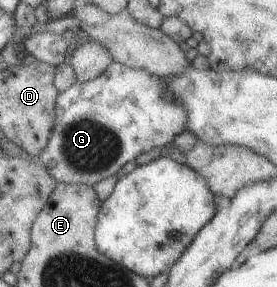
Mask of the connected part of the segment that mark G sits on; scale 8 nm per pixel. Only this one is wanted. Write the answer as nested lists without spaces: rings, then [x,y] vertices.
[[[112,61],[95,79],[72,83],[70,87],[57,93],[54,99],[52,132],[38,161],[57,182],[91,186],[116,174],[124,163],[132,161],[140,153],[171,143],[176,135],[185,130],[184,123],[186,111],[180,103],[172,101],[172,95],[168,93],[168,89],[164,89],[162,78]]]

